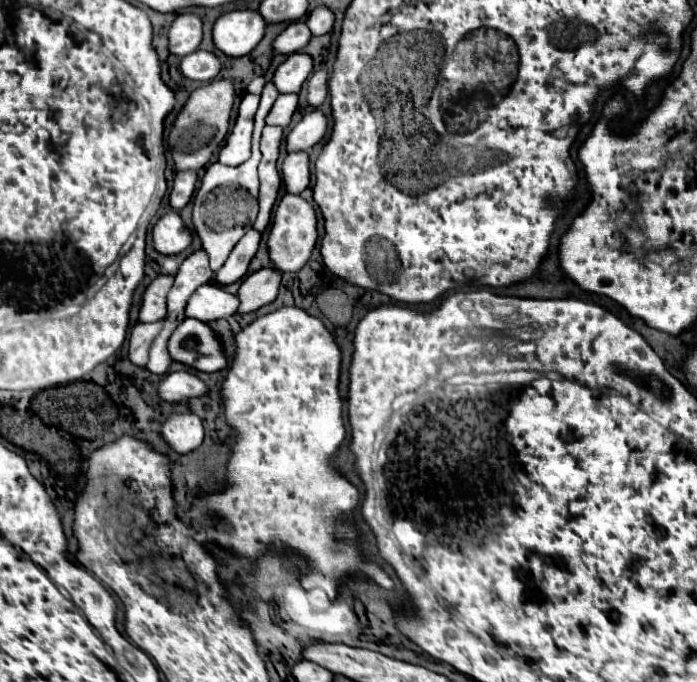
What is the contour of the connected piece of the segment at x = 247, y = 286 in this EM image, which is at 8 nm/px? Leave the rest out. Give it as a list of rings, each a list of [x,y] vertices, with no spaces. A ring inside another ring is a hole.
[[[262,268],[258,272],[248,274],[238,290],[238,312],[256,312],[260,306],[270,304],[278,296],[280,282],[282,272],[278,272],[276,268]]]

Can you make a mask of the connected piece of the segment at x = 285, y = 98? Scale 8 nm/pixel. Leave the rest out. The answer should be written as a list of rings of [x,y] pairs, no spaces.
[[[280,94],[266,118],[266,124],[288,126],[296,108],[298,108],[298,94]]]

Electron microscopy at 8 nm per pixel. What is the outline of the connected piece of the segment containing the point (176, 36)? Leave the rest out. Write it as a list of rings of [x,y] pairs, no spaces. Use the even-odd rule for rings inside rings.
[[[192,12],[178,14],[172,22],[170,34],[170,52],[178,56],[186,56],[194,52],[202,42],[202,18]]]

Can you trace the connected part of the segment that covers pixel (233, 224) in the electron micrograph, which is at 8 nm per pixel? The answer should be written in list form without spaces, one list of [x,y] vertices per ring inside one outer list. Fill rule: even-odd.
[[[206,172],[204,174],[200,190],[196,192],[196,200],[194,200],[194,228],[202,240],[202,248],[210,256],[210,268],[214,272],[218,272],[224,266],[232,248],[252,228],[256,216],[258,216],[258,176],[254,176],[254,172]]]

